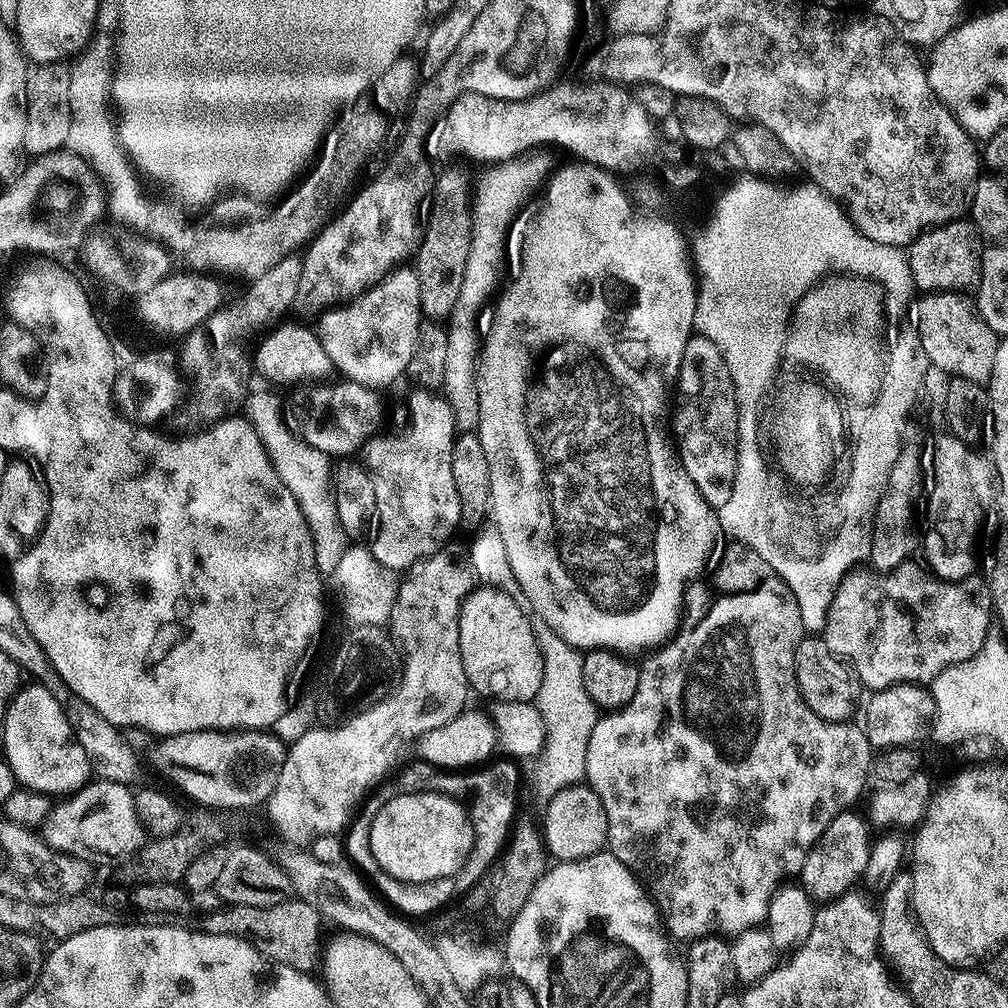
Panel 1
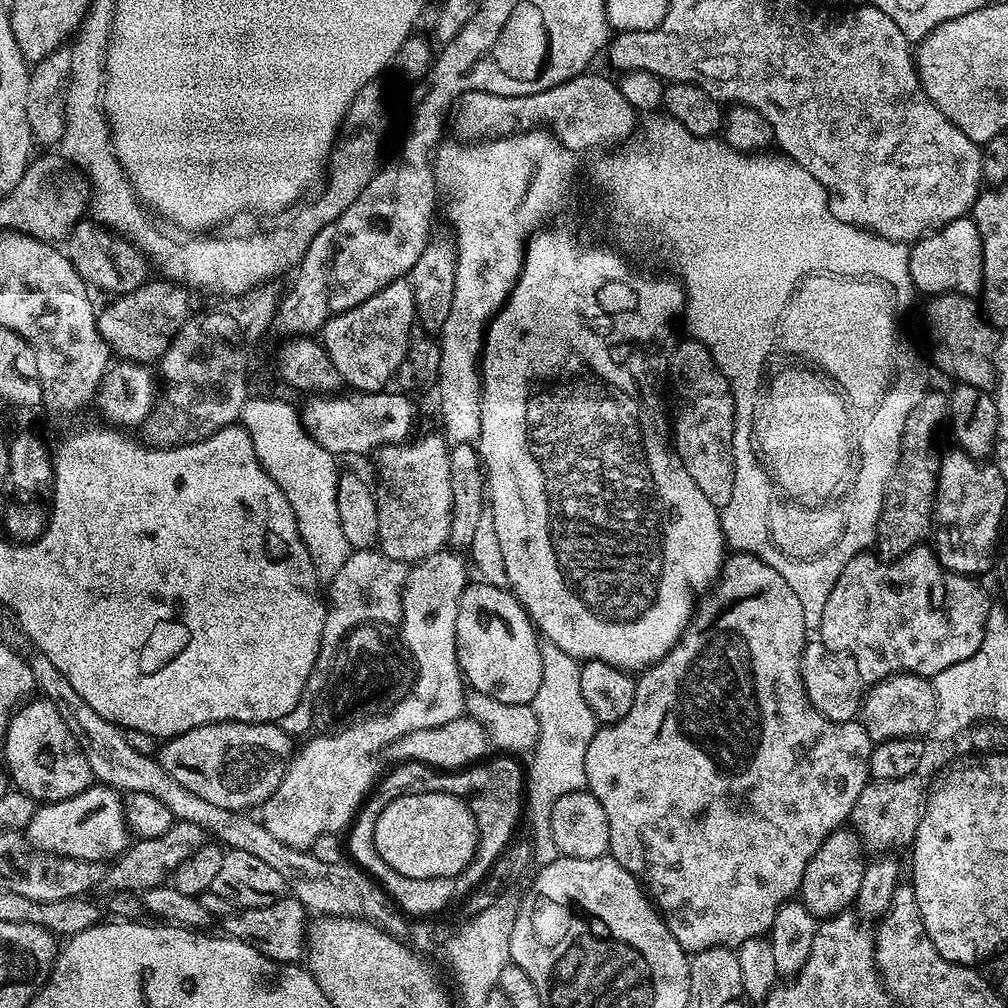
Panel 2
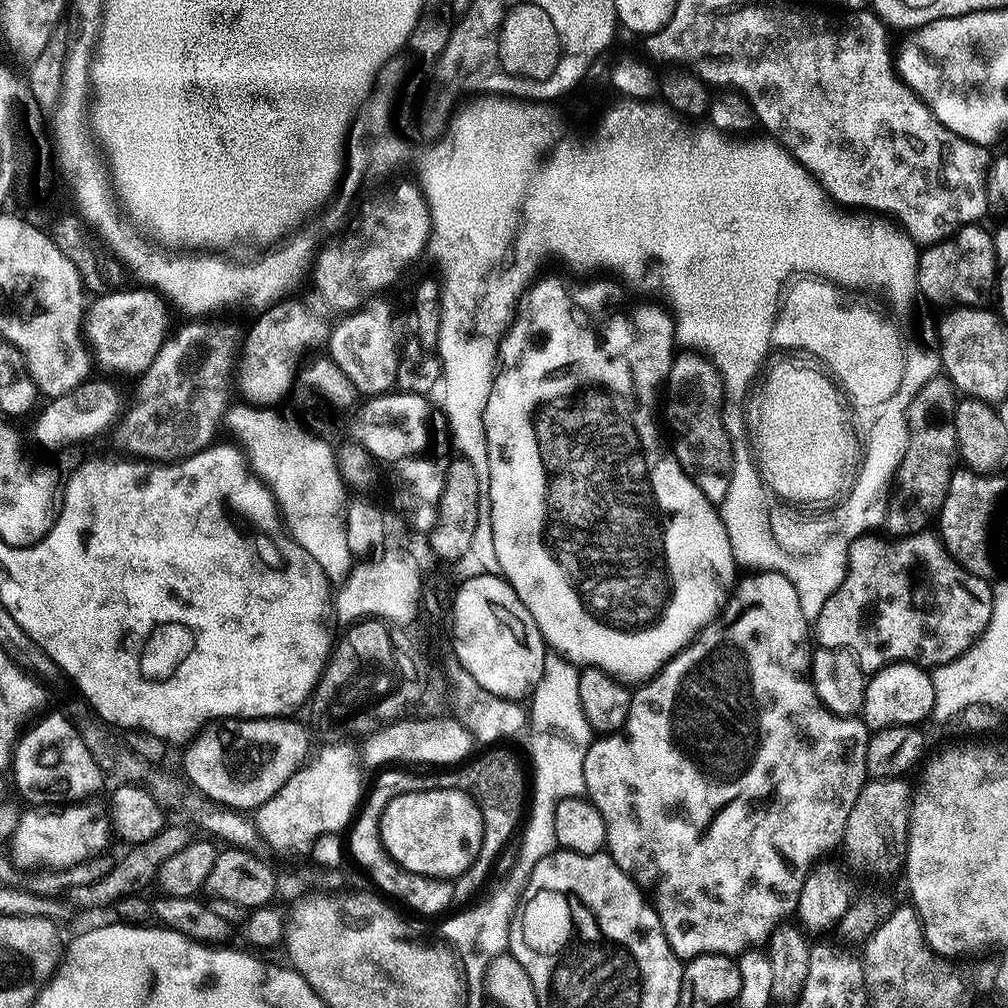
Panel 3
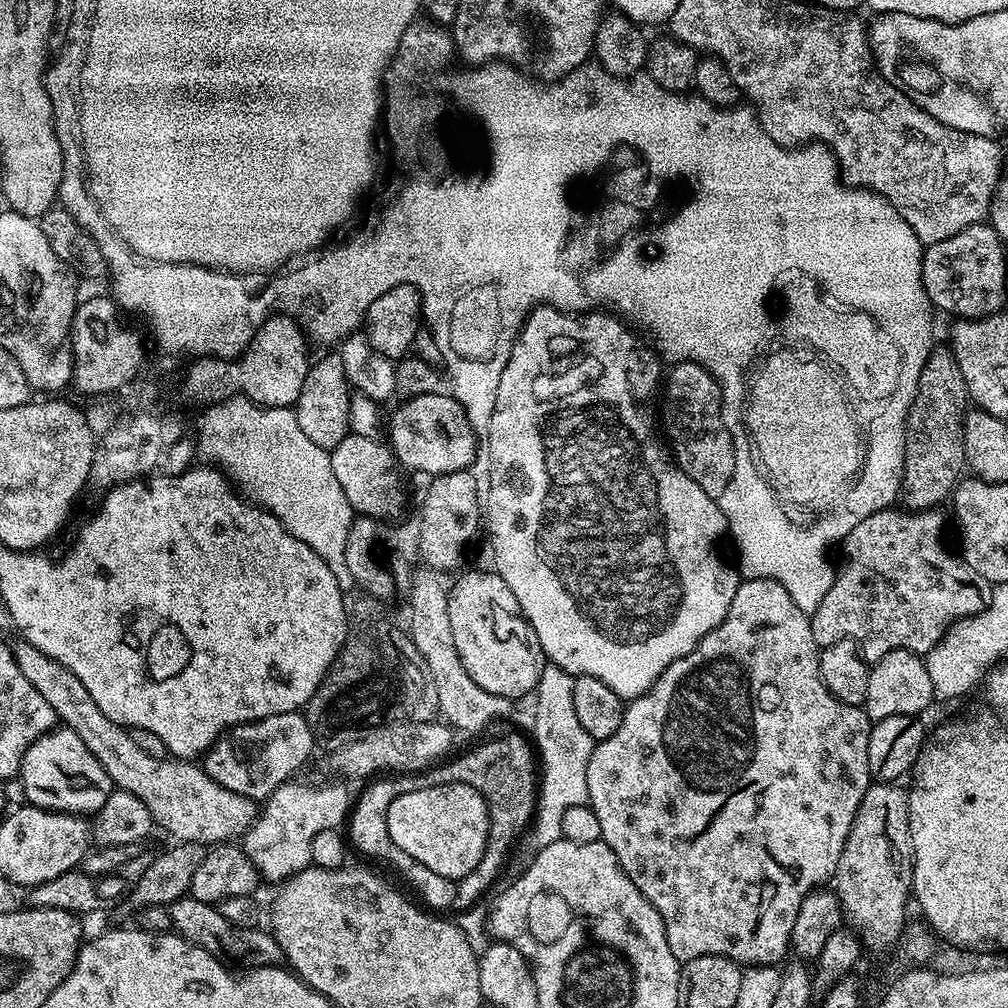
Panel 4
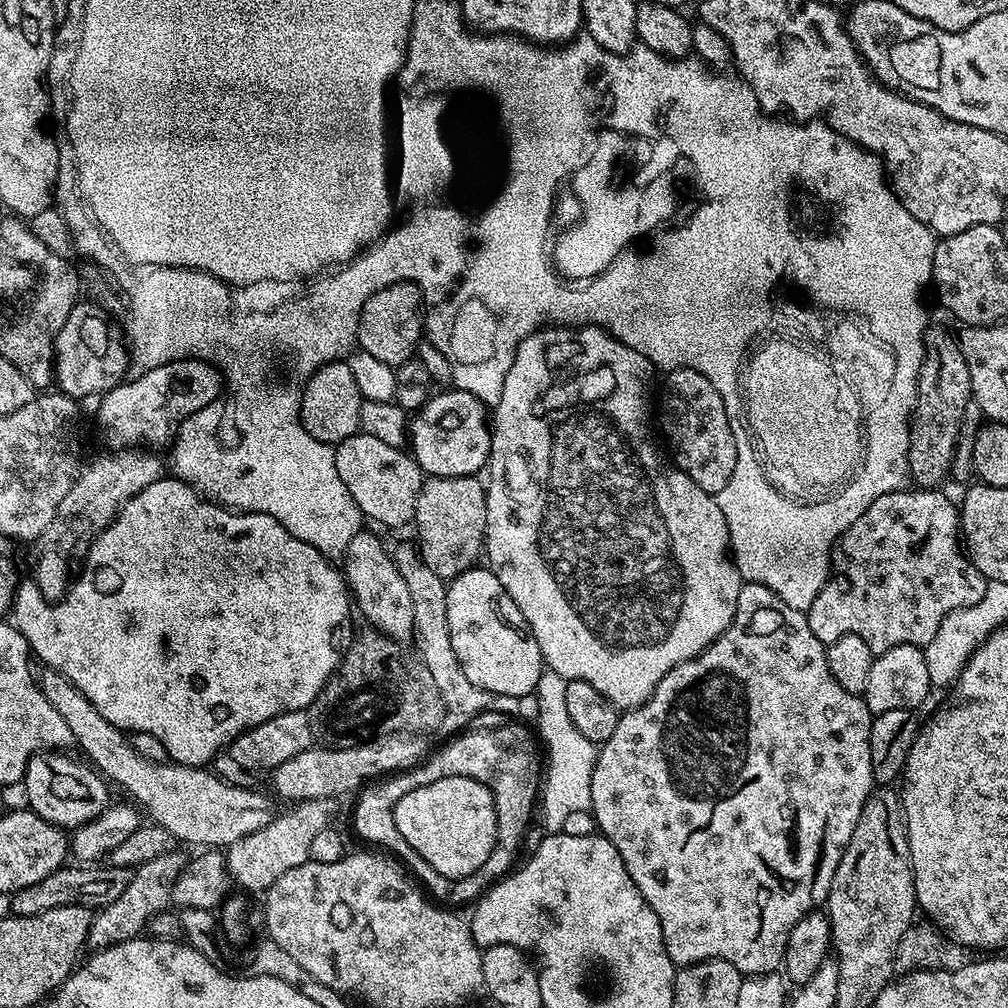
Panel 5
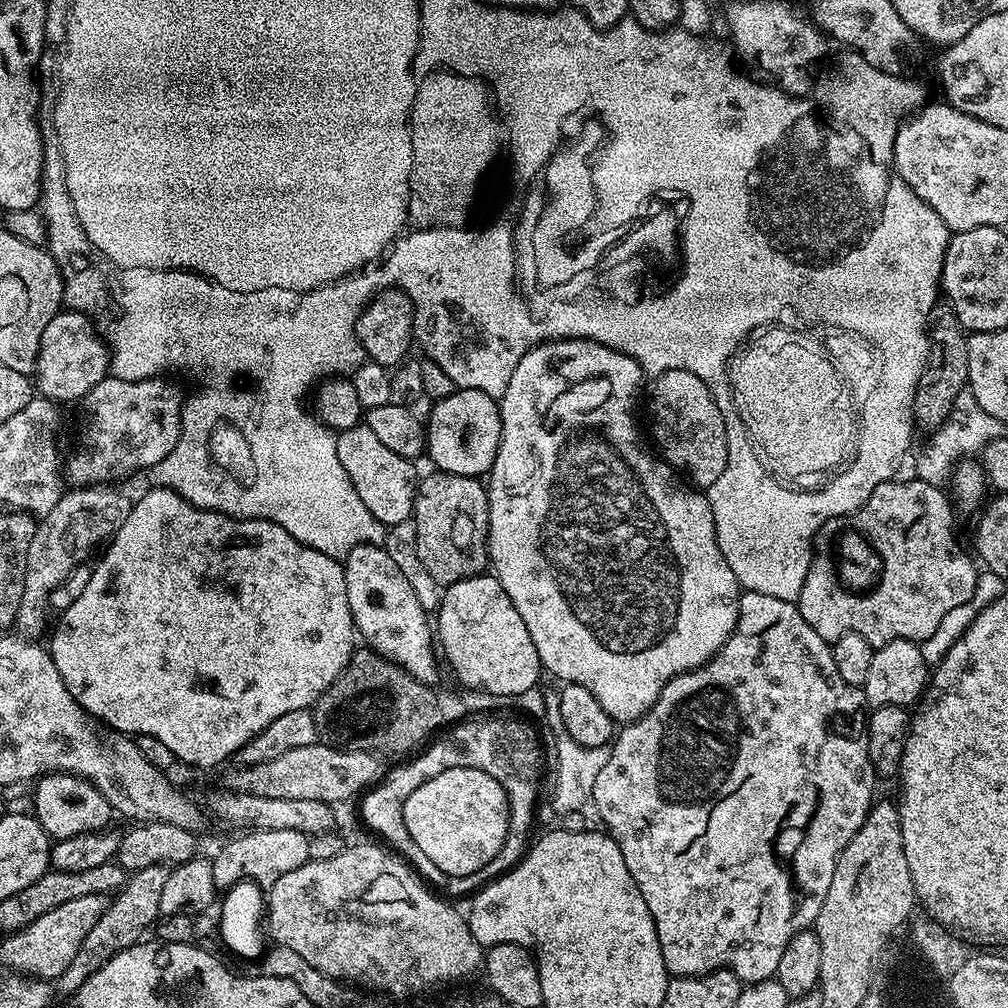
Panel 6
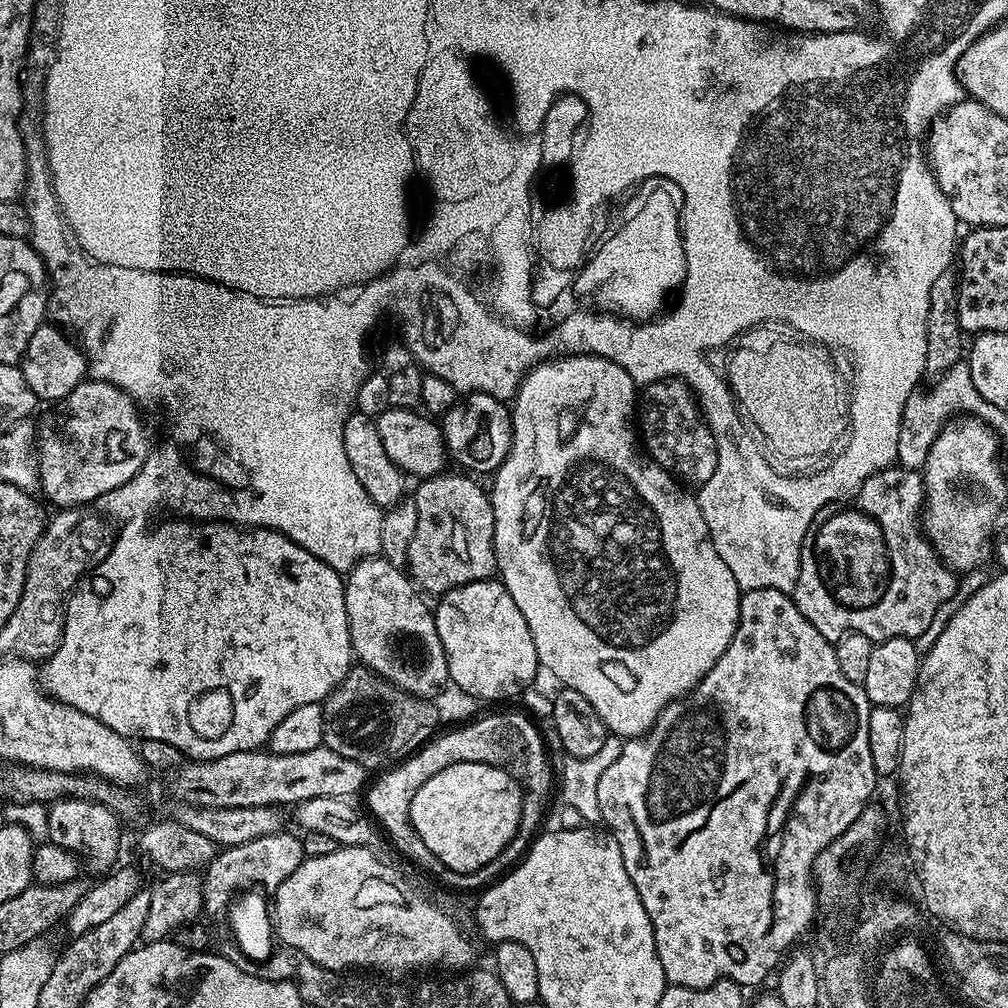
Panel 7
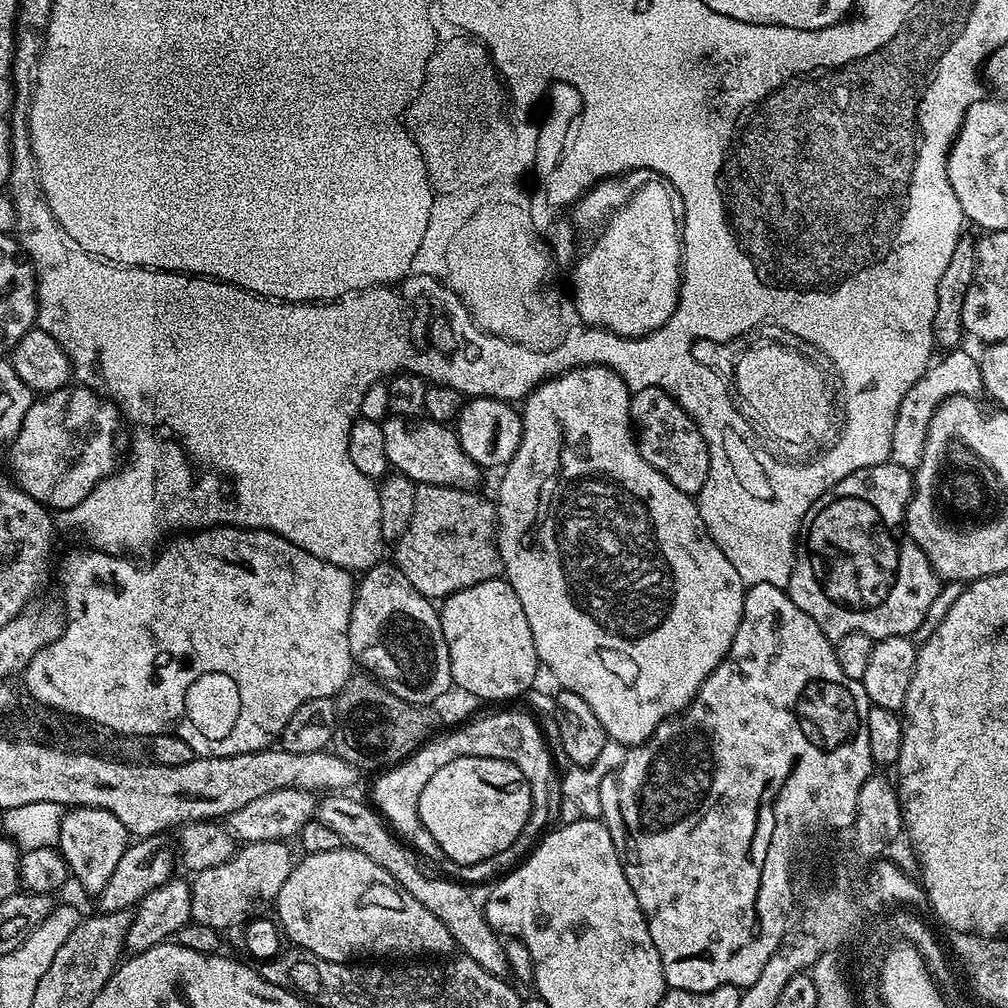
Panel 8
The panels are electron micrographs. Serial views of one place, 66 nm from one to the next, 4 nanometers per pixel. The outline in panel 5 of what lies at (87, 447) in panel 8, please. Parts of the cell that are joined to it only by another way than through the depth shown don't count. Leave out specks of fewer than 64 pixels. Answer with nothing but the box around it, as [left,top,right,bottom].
[96,360,225,450]

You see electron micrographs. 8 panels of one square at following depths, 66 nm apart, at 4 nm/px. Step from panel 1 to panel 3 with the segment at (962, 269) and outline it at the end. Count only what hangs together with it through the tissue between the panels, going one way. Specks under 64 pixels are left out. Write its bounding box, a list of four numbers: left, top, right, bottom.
[916,223,998,306]

